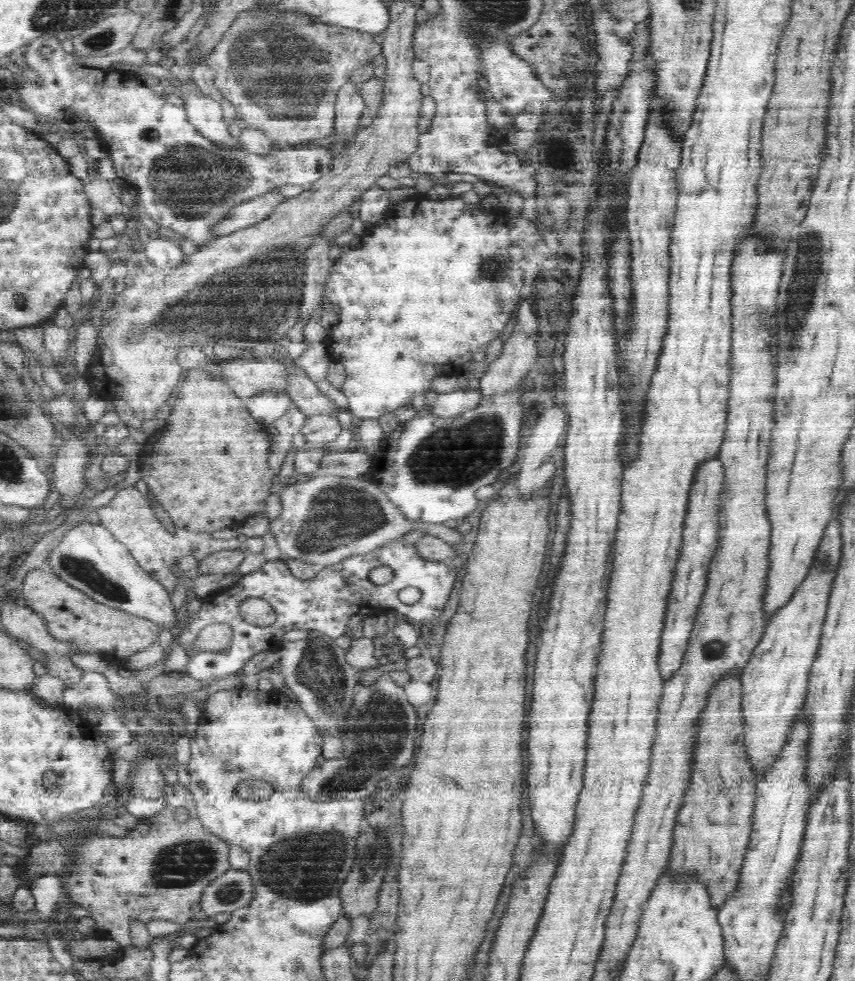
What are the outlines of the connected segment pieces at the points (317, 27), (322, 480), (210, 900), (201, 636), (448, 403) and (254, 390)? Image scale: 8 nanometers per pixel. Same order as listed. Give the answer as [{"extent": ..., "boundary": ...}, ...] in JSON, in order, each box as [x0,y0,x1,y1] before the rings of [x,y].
[{"extent":[207,11,382,146],"boundary":[[[247,11],[240,13],[237,18],[245,26],[237,27],[236,23],[232,23],[207,60],[212,72],[215,72],[216,88],[220,88],[223,96],[228,96],[228,100],[234,102],[233,105],[240,110],[240,114],[244,114],[252,127],[263,130],[276,146],[310,143],[334,133],[336,90],[342,82],[349,80],[353,72],[382,52],[381,44],[376,43],[369,32],[330,28],[296,13],[276,15],[256,12],[252,15]]]},{"extent":[268,415,462,564],"boundary":[[[287,415],[279,417],[273,424],[279,431],[274,437],[268,453],[268,466],[272,469],[271,494],[280,498],[280,515],[270,522],[269,531],[282,552],[282,556],[307,560],[312,564],[334,564],[350,554],[360,554],[374,550],[388,540],[413,529],[424,531],[455,545],[462,540],[462,533],[454,527],[442,524],[412,525],[402,517],[375,485],[360,477],[340,477],[336,474],[314,474],[306,482],[282,486],[278,473],[283,460],[292,445],[293,436],[300,433]]]},{"extent":[198,869,253,919],"boundary":[[[230,869],[204,888],[198,899],[200,913],[212,919],[220,912],[233,913],[248,906],[253,896],[253,885],[246,870]]]},{"extent":[182,622,234,657],"boundary":[[[214,622],[204,626],[197,636],[188,644],[182,644],[190,657],[197,652],[225,653],[234,643],[233,628],[226,623]]]},{"extent":[431,389,483,417],"boundary":[[[459,389],[452,392],[438,393],[431,407],[431,412],[442,417],[454,417],[475,408],[483,396],[480,389]]]},{"extent":[217,356,287,399],"boundary":[[[272,356],[217,362],[220,377],[238,398],[245,399],[267,389],[287,388],[285,369]]]}]

